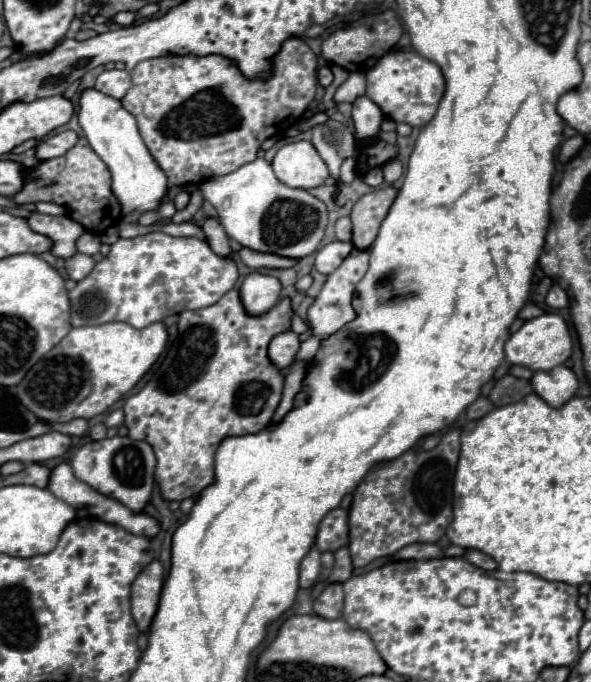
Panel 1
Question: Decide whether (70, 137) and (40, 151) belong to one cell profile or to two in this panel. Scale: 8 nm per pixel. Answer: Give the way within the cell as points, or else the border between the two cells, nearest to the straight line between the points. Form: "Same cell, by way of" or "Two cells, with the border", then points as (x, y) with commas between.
Same cell, by way of (56, 151)

